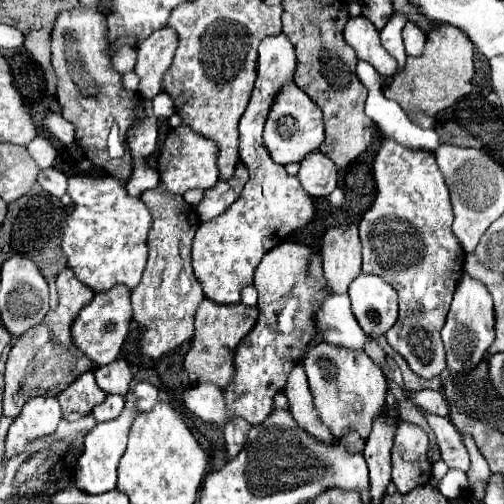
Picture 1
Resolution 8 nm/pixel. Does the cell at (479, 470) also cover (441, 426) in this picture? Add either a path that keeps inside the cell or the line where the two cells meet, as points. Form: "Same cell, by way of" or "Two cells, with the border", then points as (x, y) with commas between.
Two cells, with the border (461, 433), (461, 438), (463, 444), (465, 445), (465, 448), (467, 449), (467, 452), (469, 453), (471, 463), (471, 469), (469, 471), (466, 471)

